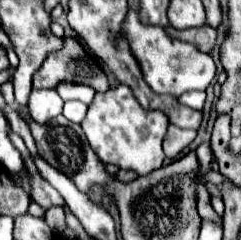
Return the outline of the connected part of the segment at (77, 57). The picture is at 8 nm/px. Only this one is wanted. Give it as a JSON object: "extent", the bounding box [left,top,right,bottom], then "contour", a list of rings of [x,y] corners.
{"extent":[33,35,109,93],"contour":[[[75,35],[63,37],[63,49],[51,53],[39,71],[33,75],[35,89],[55,89],[59,83],[81,83],[93,87],[97,93],[109,89],[105,71],[95,59],[83,49]]]}

